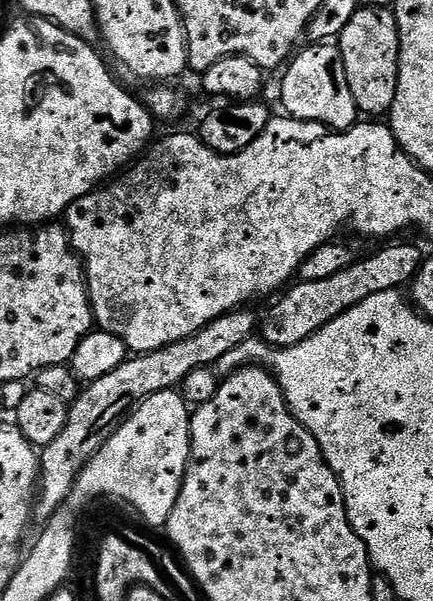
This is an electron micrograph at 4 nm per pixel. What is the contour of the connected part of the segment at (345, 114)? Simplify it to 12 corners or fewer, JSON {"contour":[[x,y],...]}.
{"contour":[[335,43],[290,58],[286,116],[331,131],[360,120]]}

